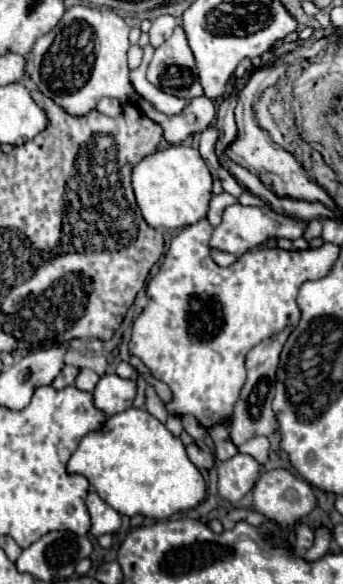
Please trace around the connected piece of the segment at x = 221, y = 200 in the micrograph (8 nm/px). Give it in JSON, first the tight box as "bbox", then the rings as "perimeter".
{"bbox":[207,192,237,226],"perimeter":[[[221,192],[221,194],[217,194],[217,196],[211,200],[211,208],[209,208],[207,220],[209,220],[213,226],[217,226],[217,224],[221,222],[223,210],[225,210],[227,206],[235,204],[235,202],[237,202],[237,198],[233,198],[233,196],[231,196],[231,194],[227,194],[227,192]]]}

